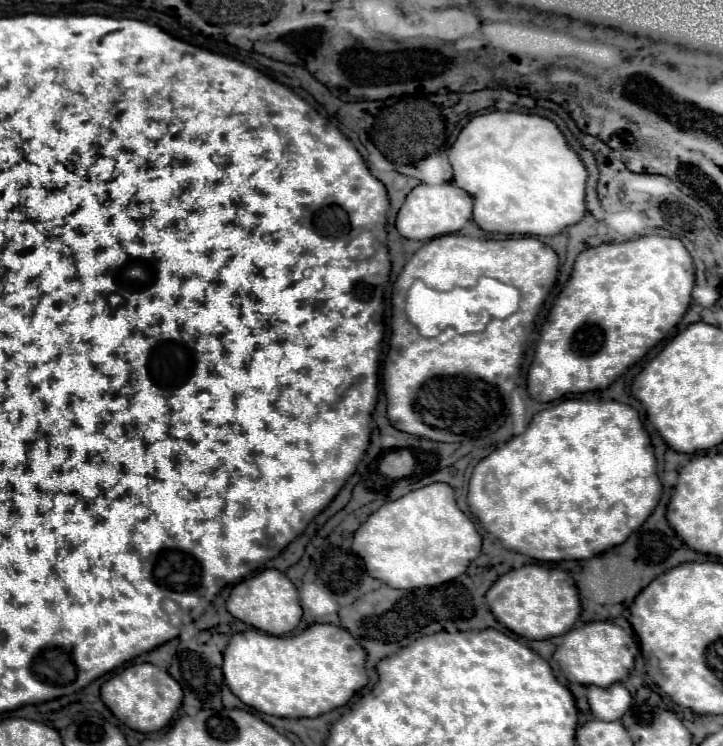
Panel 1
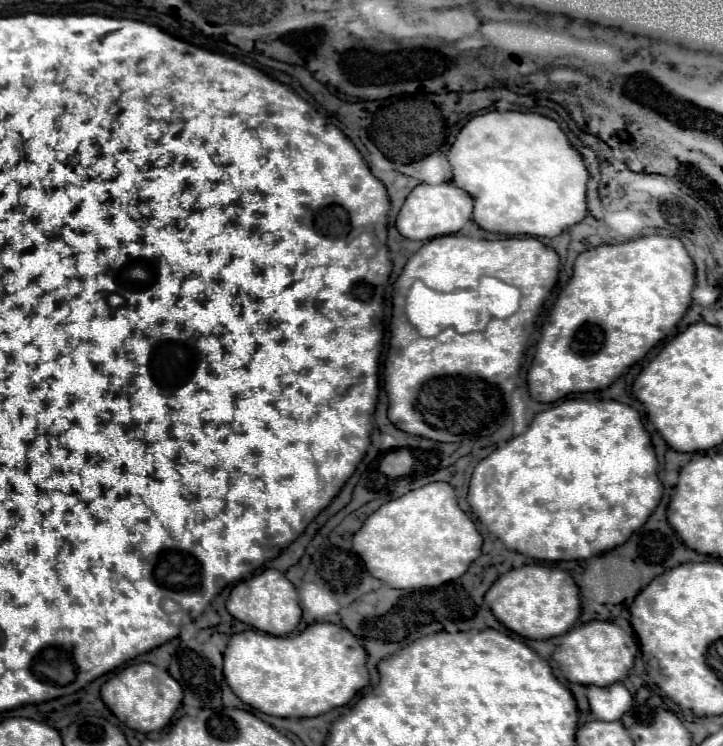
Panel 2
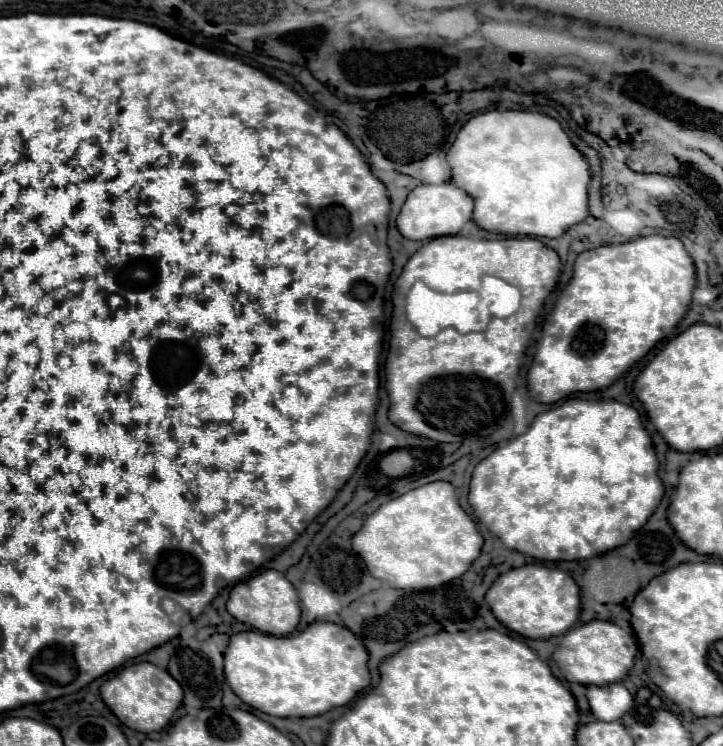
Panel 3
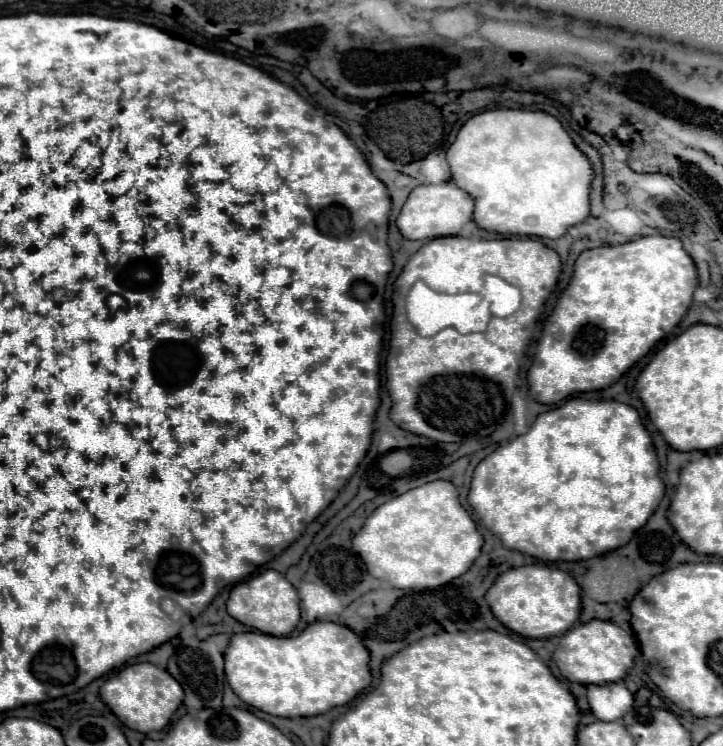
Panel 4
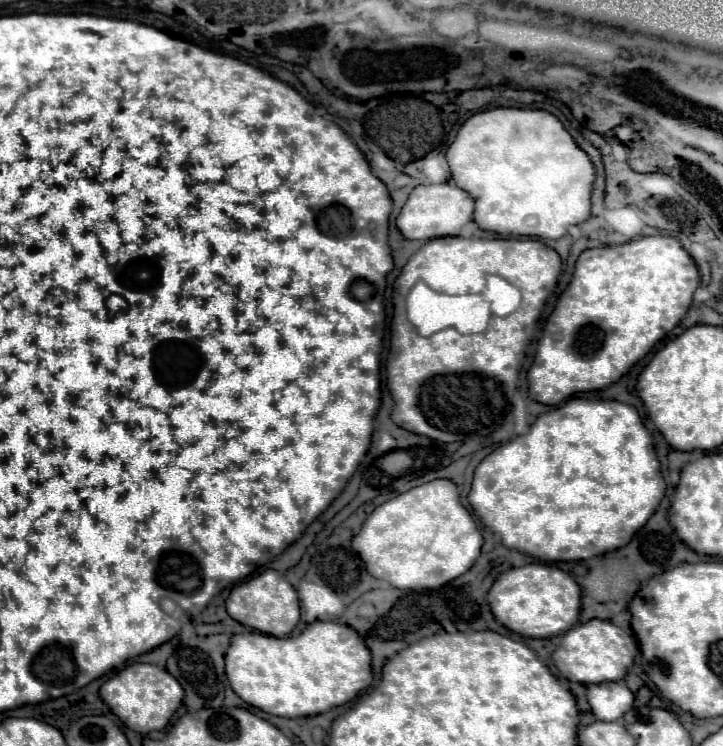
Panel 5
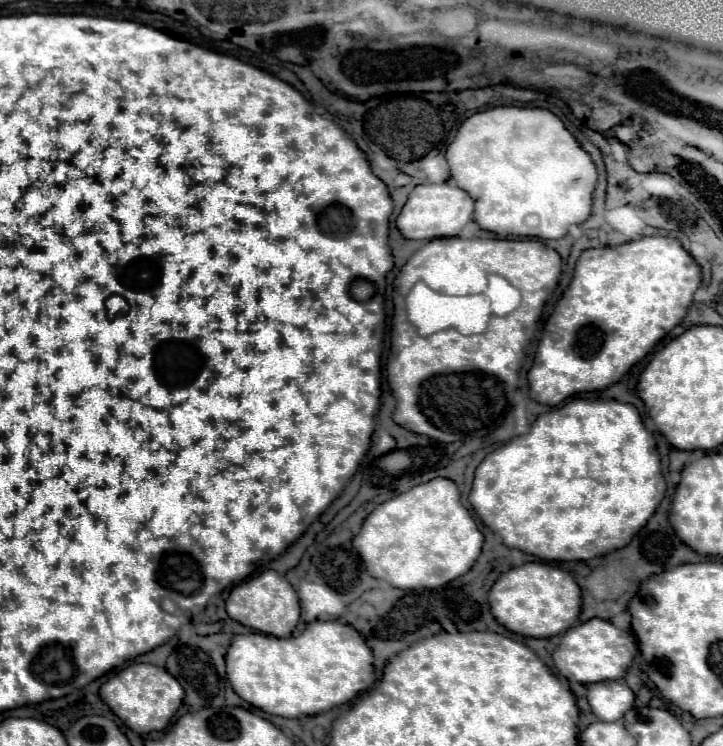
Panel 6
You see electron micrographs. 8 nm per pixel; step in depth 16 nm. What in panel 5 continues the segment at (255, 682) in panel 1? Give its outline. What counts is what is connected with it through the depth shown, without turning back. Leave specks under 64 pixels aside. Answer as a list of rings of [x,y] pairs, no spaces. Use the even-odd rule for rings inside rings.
[[[312,622],[296,638],[276,638],[260,632],[236,634],[226,650],[226,676],[232,690],[250,706],[256,706],[268,714],[298,718],[298,716],[316,716],[328,712],[334,706],[350,702],[360,690],[368,688],[374,680],[372,674],[372,656],[360,634],[340,622]]]

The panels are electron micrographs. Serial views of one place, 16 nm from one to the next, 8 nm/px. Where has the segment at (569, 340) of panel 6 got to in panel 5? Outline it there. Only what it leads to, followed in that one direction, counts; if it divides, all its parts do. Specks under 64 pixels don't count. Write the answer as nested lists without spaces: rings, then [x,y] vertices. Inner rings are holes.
[[[646,236],[646,238],[638,238],[620,246],[604,246],[604,248],[592,248],[592,250],[584,250],[576,262],[574,268],[574,276],[570,286],[564,290],[564,294],[560,296],[552,316],[548,318],[546,326],[544,326],[544,336],[538,342],[538,350],[536,350],[536,358],[532,368],[528,370],[528,384],[530,384],[530,396],[534,400],[538,400],[540,404],[548,404],[548,406],[556,406],[560,402],[564,402],[566,398],[580,394],[580,392],[592,392],[592,390],[604,390],[608,386],[612,386],[614,382],[618,382],[638,360],[642,360],[658,340],[662,340],[674,326],[680,324],[680,320],[684,318],[684,314],[688,312],[690,304],[692,304],[692,296],[696,292],[696,288],[700,286],[700,272],[696,262],[692,260],[692,256],[682,248],[682,244],[676,238],[670,236]]]

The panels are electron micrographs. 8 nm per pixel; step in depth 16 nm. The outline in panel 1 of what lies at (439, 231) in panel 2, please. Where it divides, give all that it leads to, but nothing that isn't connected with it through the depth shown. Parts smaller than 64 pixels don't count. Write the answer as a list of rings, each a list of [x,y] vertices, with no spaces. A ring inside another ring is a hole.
[[[444,182],[440,186],[430,186],[430,184],[418,184],[408,196],[406,202],[402,204],[398,218],[396,218],[396,228],[404,238],[410,240],[430,240],[436,236],[444,234],[456,234],[462,230],[462,226],[472,218],[472,198],[468,192],[458,188],[452,182]]]

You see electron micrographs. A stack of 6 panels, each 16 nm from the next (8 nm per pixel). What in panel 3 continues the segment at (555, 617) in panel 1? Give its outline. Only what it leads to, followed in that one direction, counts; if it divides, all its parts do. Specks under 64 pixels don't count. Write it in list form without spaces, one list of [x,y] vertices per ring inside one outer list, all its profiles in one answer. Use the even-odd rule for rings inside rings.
[[[528,564],[504,572],[486,592],[492,614],[512,632],[526,638],[560,636],[574,626],[580,616],[580,588],[558,568]]]

